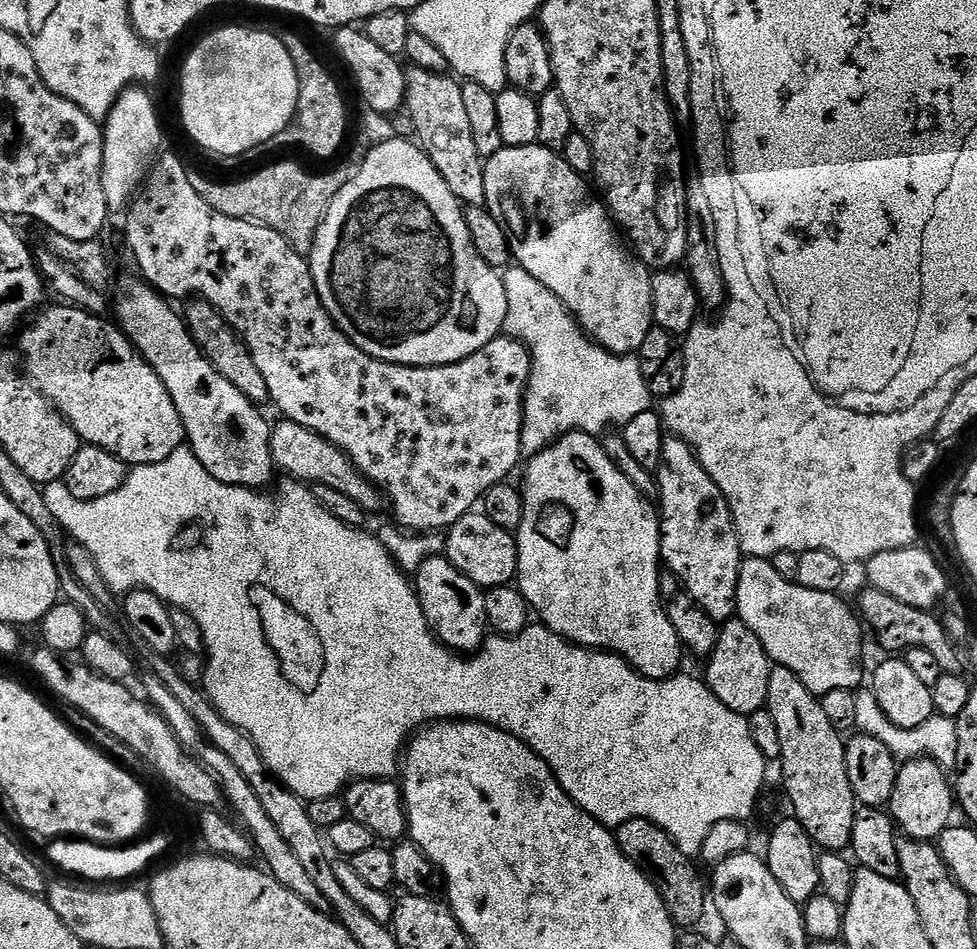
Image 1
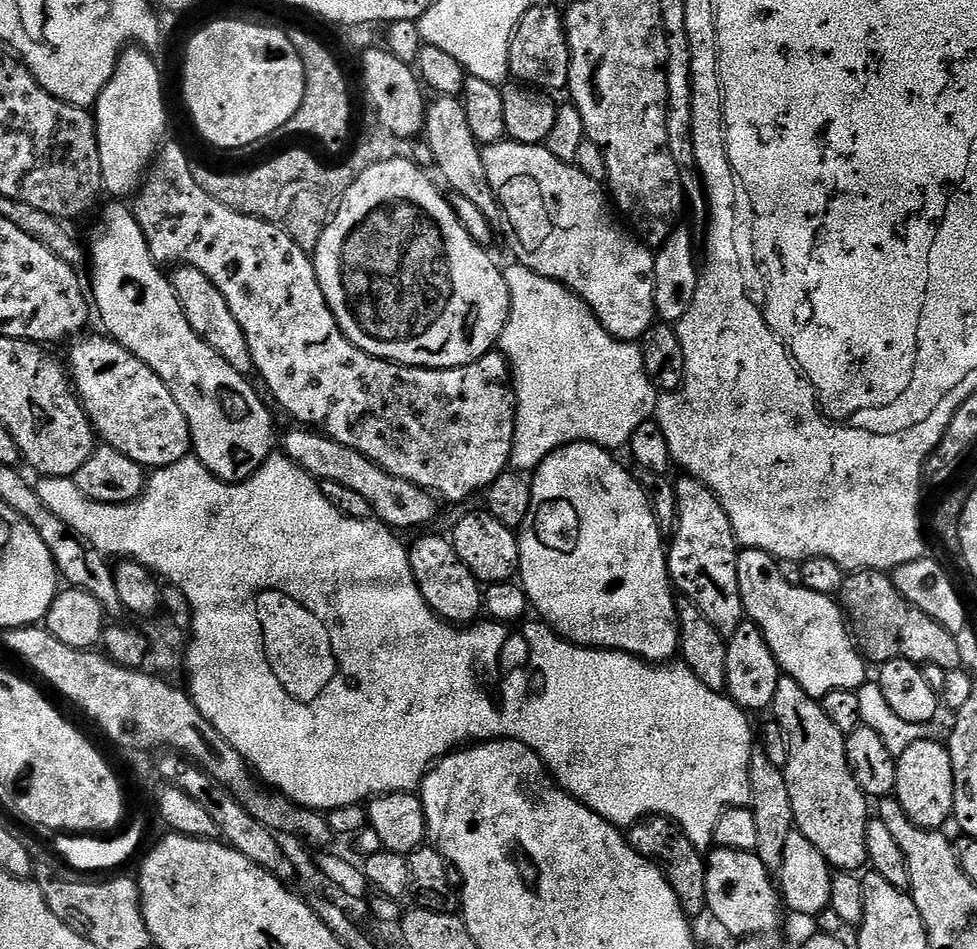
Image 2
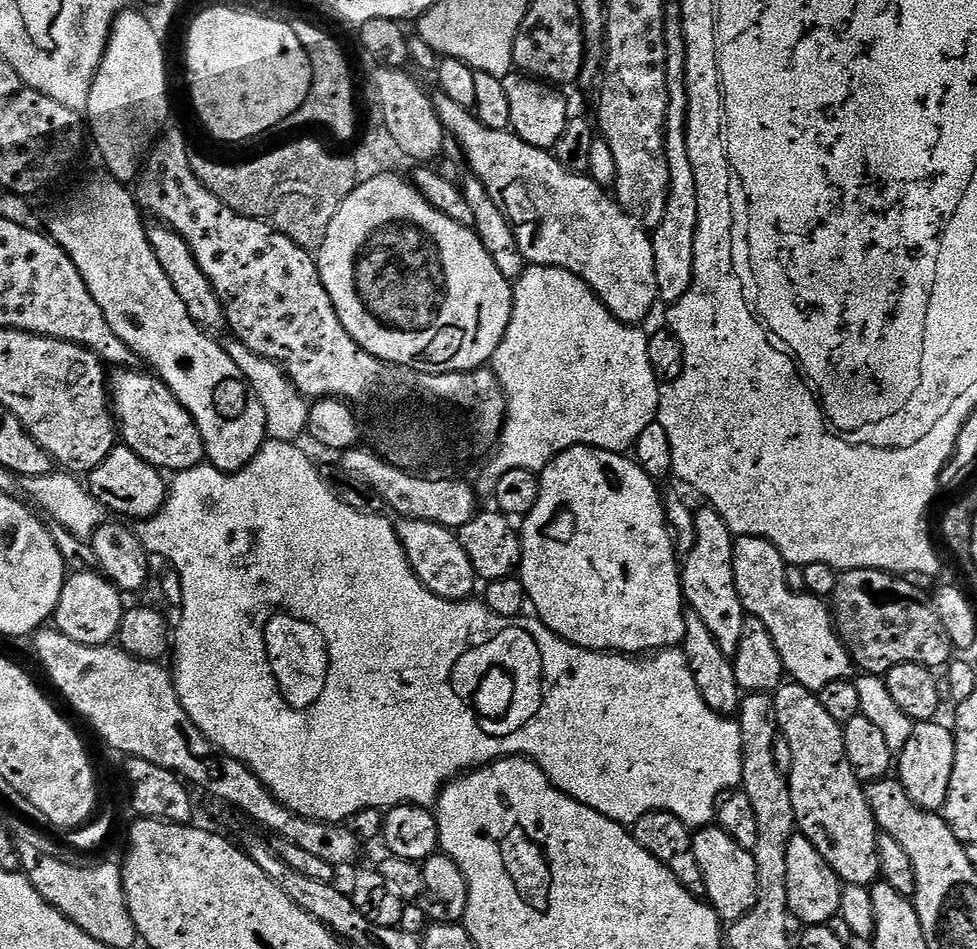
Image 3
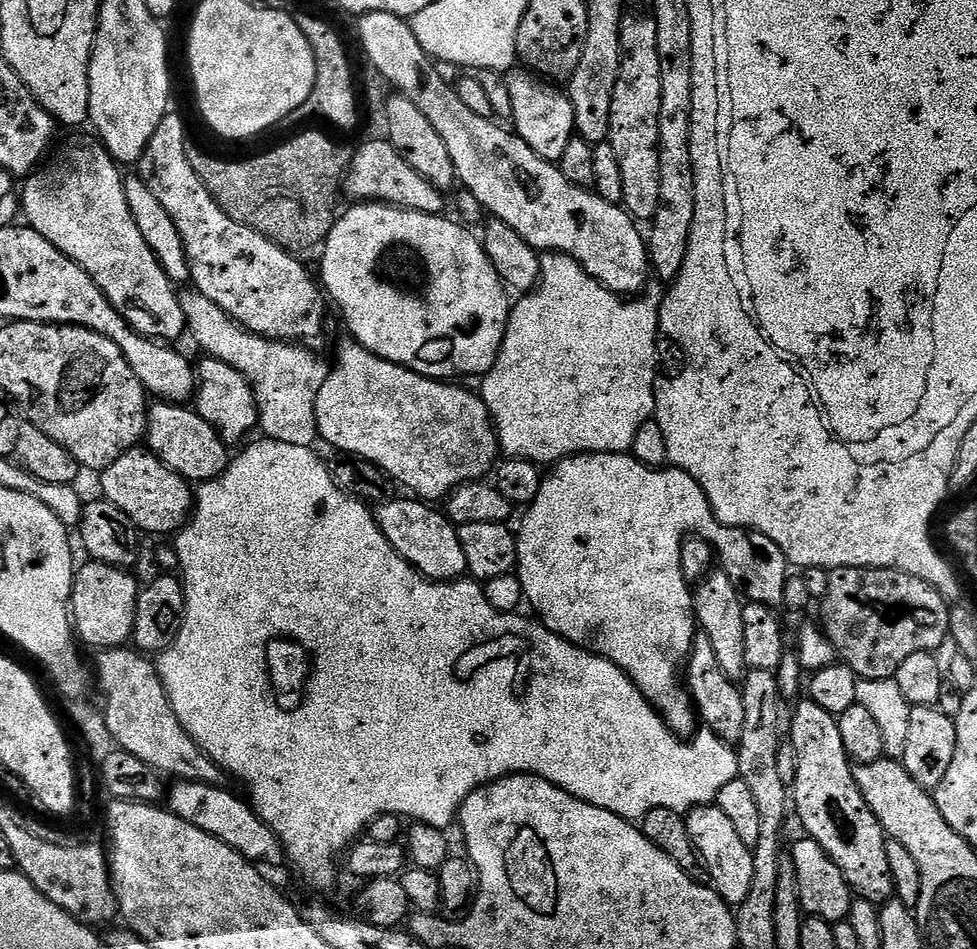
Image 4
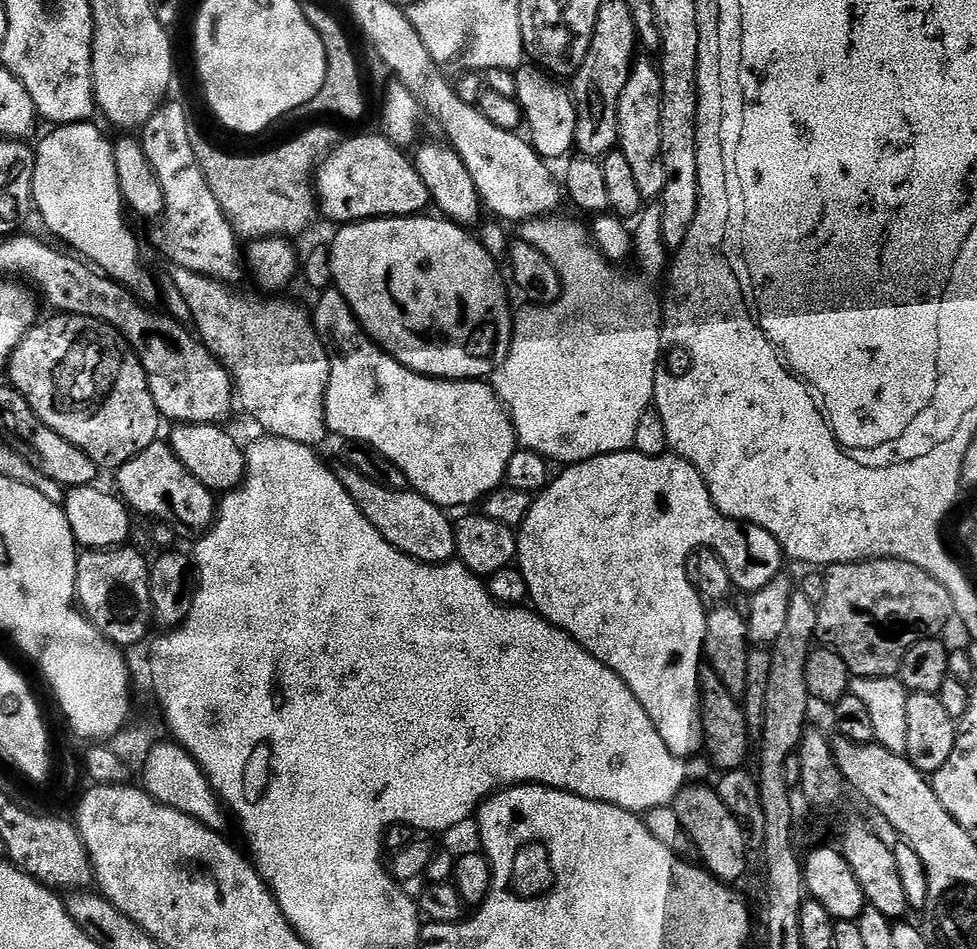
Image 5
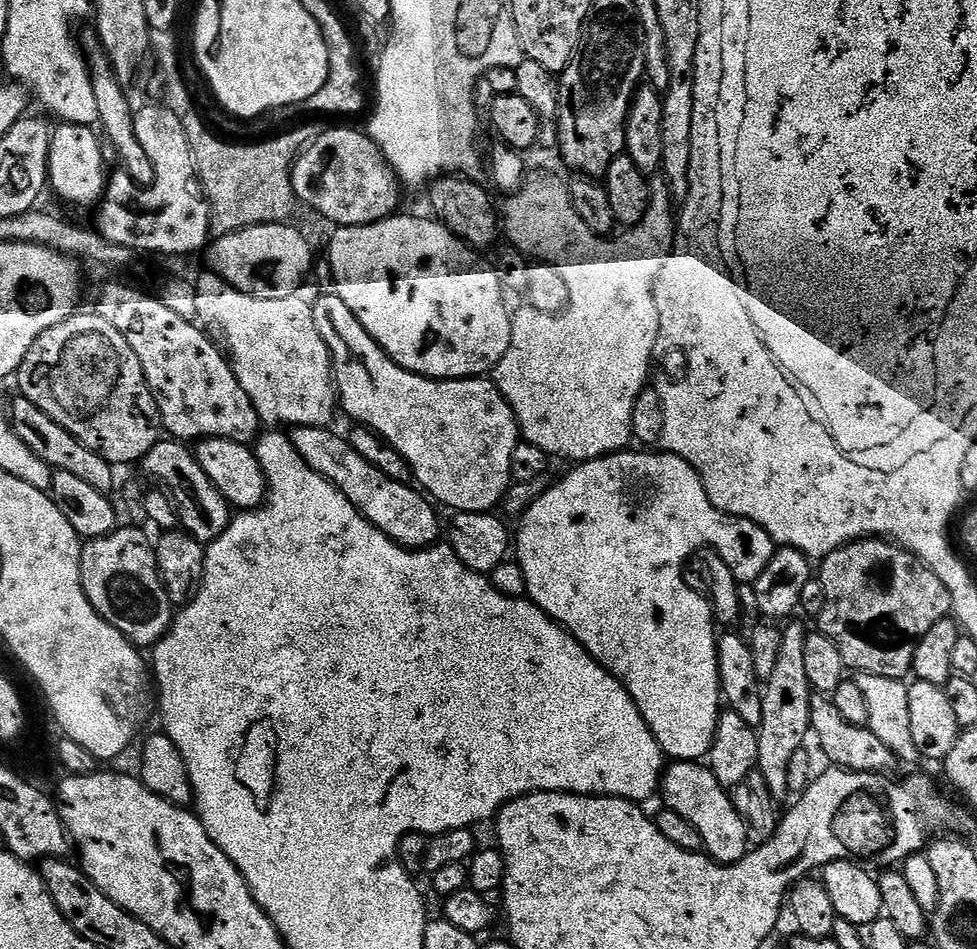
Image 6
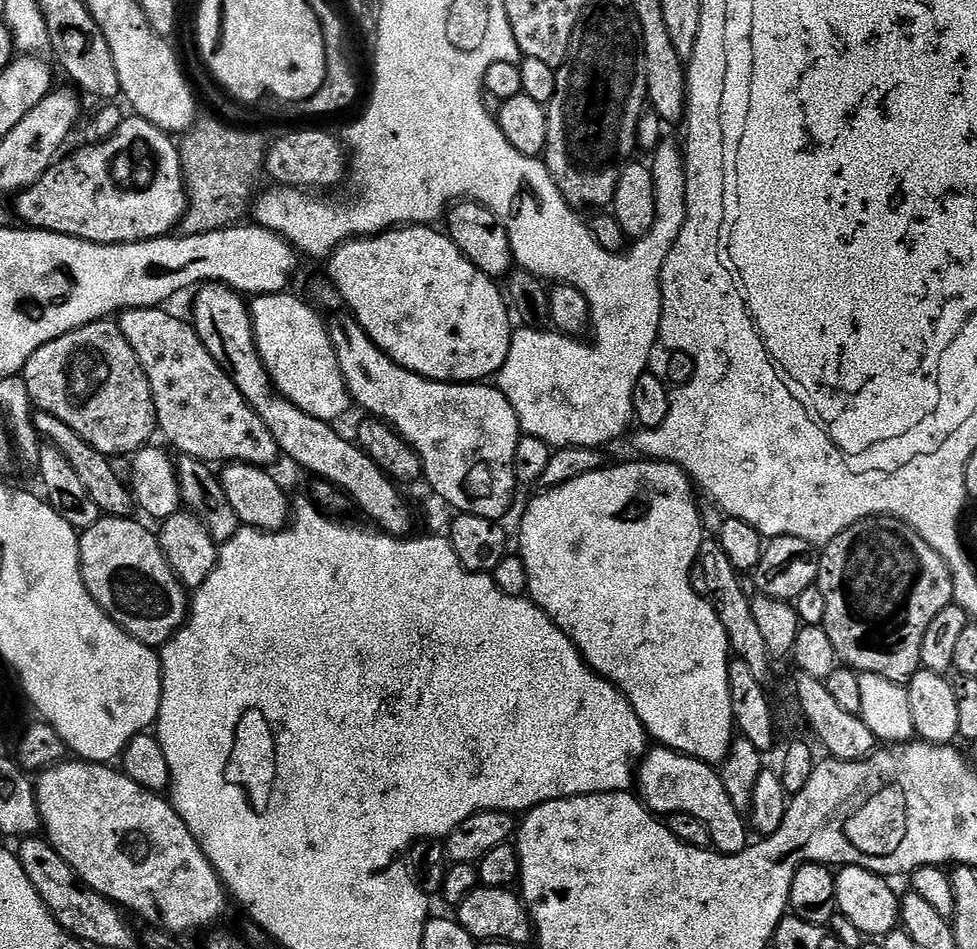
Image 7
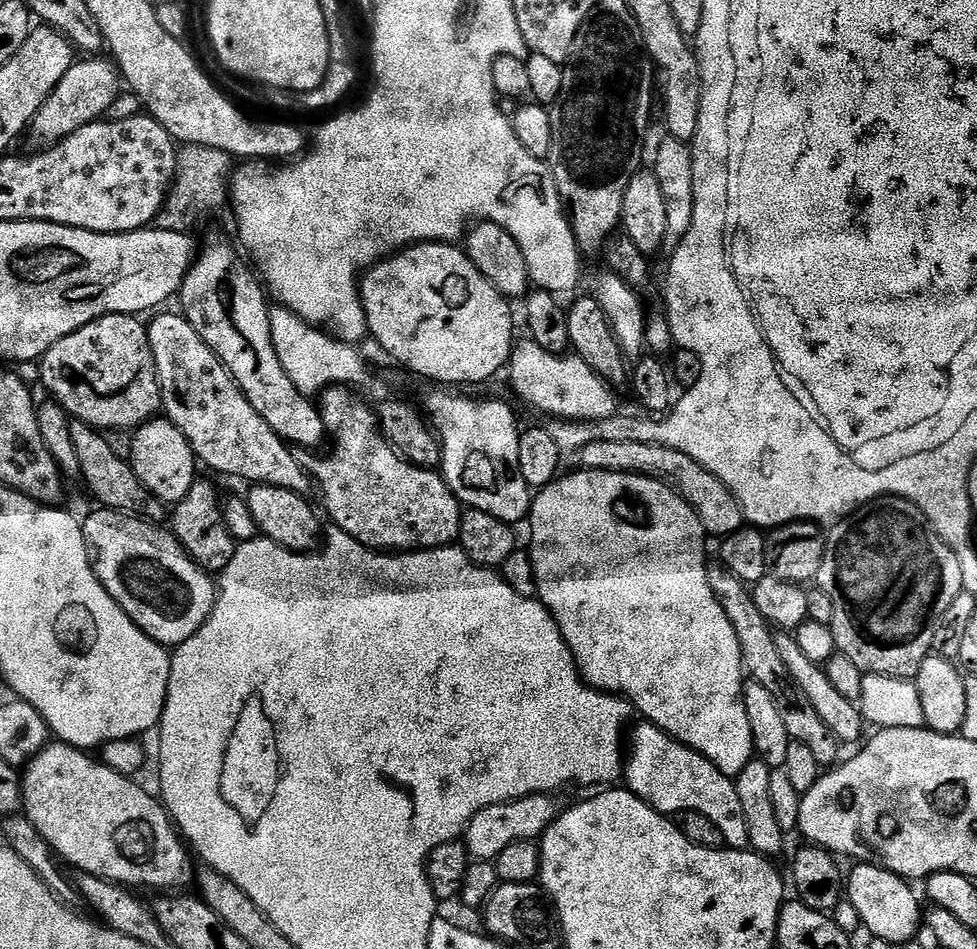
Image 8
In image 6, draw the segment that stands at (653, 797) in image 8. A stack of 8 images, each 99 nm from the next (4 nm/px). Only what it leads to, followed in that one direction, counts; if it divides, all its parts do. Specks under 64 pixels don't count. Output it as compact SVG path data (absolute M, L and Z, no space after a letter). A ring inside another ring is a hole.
M700 762L669 763L662 777L662 796L663 792L667 811L682 814L682 818L702 834L707 855L717 864L737 864L748 855L746 826L732 804L729 789L718 782L711 767Z

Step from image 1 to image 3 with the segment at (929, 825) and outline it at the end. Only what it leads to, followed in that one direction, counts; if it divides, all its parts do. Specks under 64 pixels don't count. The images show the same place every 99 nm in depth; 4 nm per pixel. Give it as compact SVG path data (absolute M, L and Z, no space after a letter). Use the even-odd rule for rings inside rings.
M921 720L913 723L906 746L898 753L898 779L919 808L939 813L950 790L950 774L954 774L954 746L956 738L951 727L936 720Z

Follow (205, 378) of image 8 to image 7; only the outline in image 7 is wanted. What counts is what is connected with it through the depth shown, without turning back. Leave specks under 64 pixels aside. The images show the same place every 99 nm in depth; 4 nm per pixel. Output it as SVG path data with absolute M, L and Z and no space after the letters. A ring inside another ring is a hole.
M160 306L130 308L118 316L122 334L130 342L152 387L156 422L162 436L164 432L165 438L169 440L167 443L173 449L181 448L179 451L183 455L193 456L194 459L203 460L212 466L252 464L255 468L271 469L271 464L276 459L281 459L282 453L278 442L274 442L274 434L266 430L266 422L258 418L258 414L248 405L246 398L242 398L238 386L234 386L224 367L214 359L210 350L206 350L195 327L187 319L179 320L164 311L168 310Z

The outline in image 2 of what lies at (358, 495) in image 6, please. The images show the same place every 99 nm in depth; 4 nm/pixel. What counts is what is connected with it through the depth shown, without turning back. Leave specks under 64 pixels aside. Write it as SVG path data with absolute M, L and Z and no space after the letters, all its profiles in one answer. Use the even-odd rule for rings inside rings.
M447 535L420 536L408 548L412 577L416 579L422 598L435 610L442 620L457 626L467 626L482 612L482 585L468 569L466 562L458 558L456 548Z

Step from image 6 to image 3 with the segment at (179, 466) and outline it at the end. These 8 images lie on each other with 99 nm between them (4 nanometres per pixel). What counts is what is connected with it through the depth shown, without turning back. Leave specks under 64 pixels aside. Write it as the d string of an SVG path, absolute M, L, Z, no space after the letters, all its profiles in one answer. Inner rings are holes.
M117 446L112 453L87 477L87 487L92 497L109 513L117 512L117 517L129 521L143 522L150 519L168 500L169 481L161 469L146 462L134 450L126 446Z

